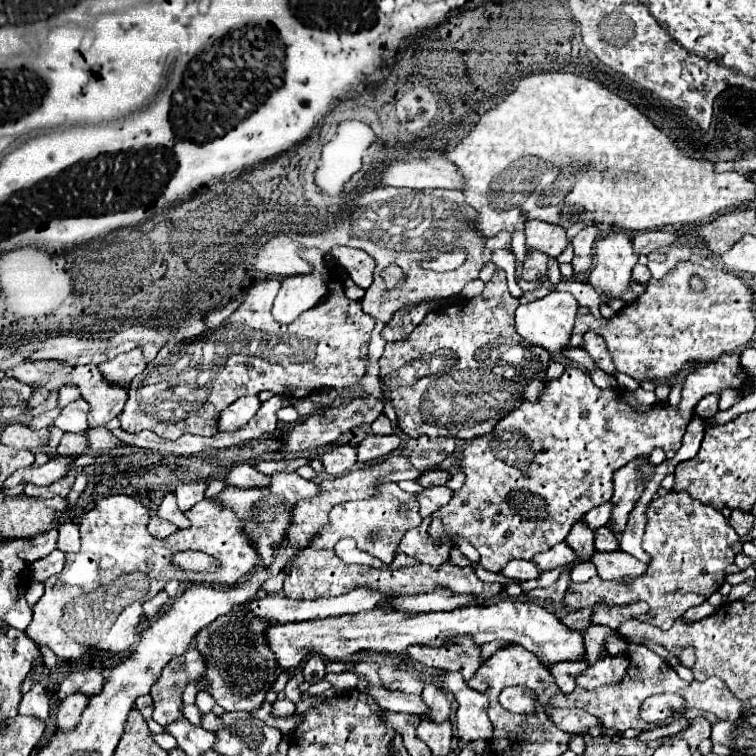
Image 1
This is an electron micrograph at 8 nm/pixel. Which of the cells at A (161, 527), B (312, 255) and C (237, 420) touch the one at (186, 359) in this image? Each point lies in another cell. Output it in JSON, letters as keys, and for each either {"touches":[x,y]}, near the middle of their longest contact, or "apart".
{"A":"apart","B":{"touches":[296,318]},"C":{"touches":[230,404]}}

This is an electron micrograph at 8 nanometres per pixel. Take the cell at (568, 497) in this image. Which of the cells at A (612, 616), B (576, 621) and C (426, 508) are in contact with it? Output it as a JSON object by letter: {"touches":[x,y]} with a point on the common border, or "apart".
{"A":"apart","B":"apart","C":{"touches":[445,505]}}

